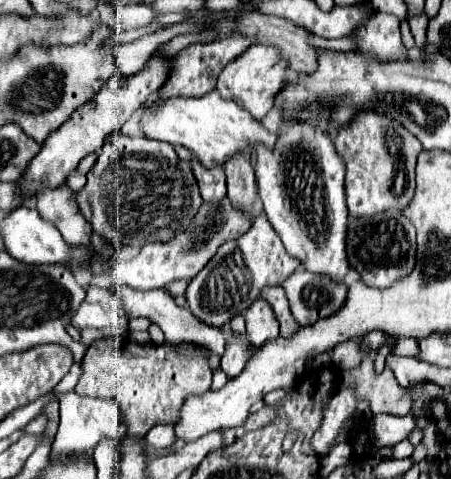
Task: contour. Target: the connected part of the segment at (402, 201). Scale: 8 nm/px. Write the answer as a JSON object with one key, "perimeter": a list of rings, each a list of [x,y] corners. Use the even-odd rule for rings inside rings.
{"perimeter":[[[361,113],[355,117],[355,123],[337,133],[335,149],[347,167],[345,195],[349,215],[371,217],[389,209],[405,209],[411,203],[415,193],[415,163],[423,147],[403,125],[377,113]]]}

